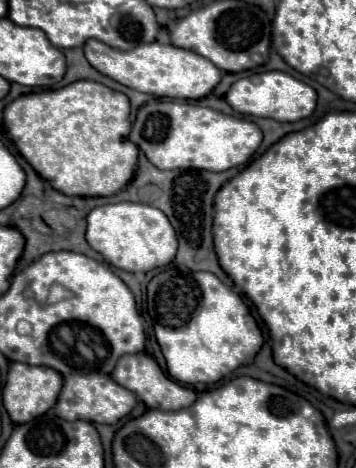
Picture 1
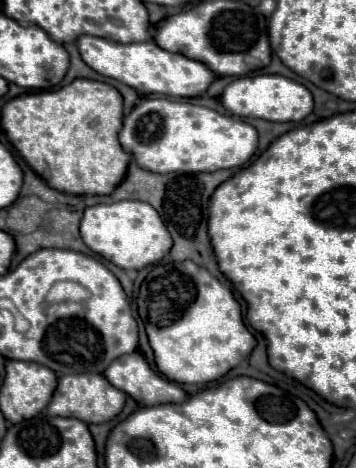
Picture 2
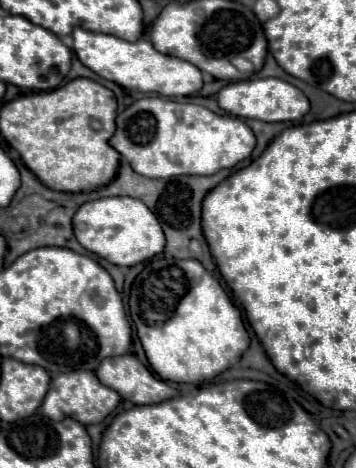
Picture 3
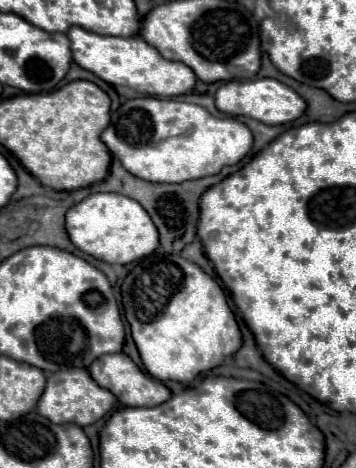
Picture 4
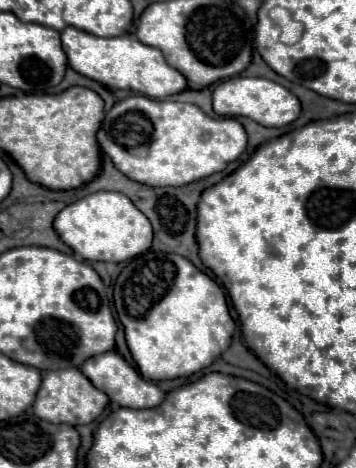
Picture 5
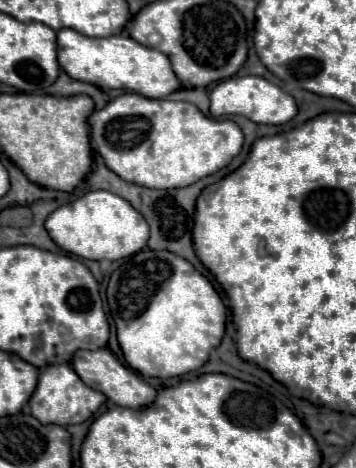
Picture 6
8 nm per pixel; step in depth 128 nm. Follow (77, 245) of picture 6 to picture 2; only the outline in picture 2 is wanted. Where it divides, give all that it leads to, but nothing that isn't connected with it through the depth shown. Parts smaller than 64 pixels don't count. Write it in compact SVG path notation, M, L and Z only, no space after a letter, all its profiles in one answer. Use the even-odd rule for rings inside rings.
M120 200L86 208L80 220L80 236L92 252L124 270L140 270L148 264L154 264L172 248L172 238L158 212L140 200Z

